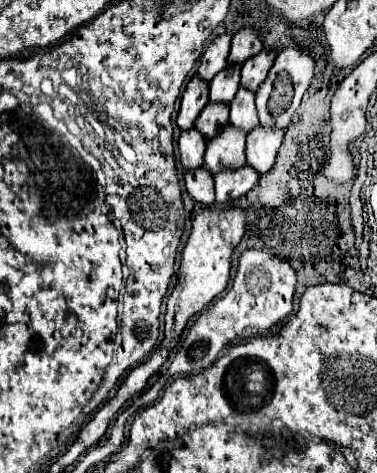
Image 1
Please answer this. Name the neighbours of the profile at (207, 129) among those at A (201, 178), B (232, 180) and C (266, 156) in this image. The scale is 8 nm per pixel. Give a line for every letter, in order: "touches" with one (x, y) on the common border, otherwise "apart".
A: apart
B: apart
C: apart

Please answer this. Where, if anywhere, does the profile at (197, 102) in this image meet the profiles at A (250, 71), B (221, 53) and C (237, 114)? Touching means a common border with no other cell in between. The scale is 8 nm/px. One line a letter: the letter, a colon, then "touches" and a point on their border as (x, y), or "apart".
A: apart
B: touches (202, 77)
C: apart

